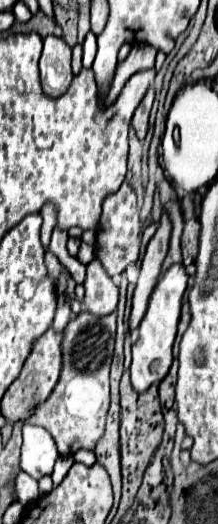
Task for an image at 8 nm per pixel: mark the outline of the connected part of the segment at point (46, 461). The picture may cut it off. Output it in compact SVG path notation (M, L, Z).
M39 425L23 427L23 447L21 447L21 469L31 477L39 479L53 471L53 465L59 457L57 445L47 433L47 429Z

